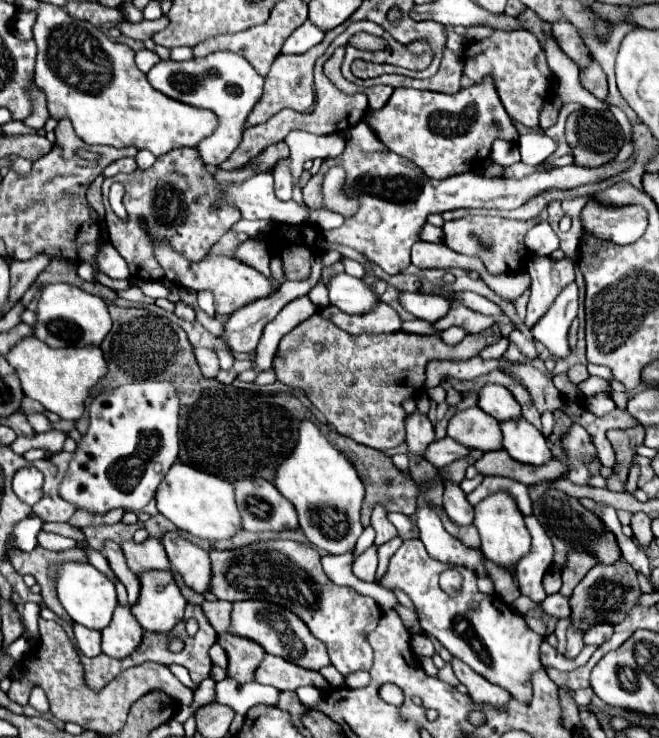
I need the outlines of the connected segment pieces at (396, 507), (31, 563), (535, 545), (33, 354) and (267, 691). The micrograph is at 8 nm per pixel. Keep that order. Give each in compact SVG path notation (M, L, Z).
M339 436L339 442L335 442L337 448L341 448L345 452L345 456L353 462L353 466L357 468L359 472L359 478L365 486L365 498L363 498L363 508L361 508L361 524L363 526L369 526L369 518L371 518L371 510L373 506L379 502L383 504L389 512L401 512L405 516L411 516L415 512L415 500L419 496L419 492L423 490L421 486L417 486L413 480L407 480L391 462L391 458L387 458L383 452L379 450L373 450L373 448L367 448L363 444L357 444L355 440L351 438L345 438Z
M35 546L33 552L21 552L21 550L9 552L9 562L13 564L13 568L21 576L31 574L37 580L37 584L41 586L41 596L43 596L45 606L49 610L53 610L57 616L61 616L65 622L71 622L71 620L67 618L63 606L59 604L59 600L55 596L55 568L57 568L57 564L69 562L69 560L87 560L87 554L81 548L51 552L41 546Z
M525 516L525 526L531 532L531 550L525 558L517 562L517 582L521 594L529 596L533 602L543 602L543 576L553 564L553 544L549 536L543 532L543 526L535 520L535 516Z
M33 336L19 340L15 348L7 352L7 362L17 370L23 392L41 402L45 410L57 414L63 420L79 420L83 414L83 404L89 396L91 386L95 386L107 374L107 362L99 346L85 348L51 348Z
M225 678L215 684L215 700L233 708L237 714L245 716L245 712L257 704L277 704L279 690L273 686L263 686L257 682L239 684L231 678Z

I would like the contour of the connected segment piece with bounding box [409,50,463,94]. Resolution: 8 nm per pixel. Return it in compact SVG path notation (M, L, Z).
M445 50L439 72L427 80L409 80L411 88L417 90L435 90L445 94L455 94L461 90L459 80L463 76L463 58L457 54L451 54L451 50Z

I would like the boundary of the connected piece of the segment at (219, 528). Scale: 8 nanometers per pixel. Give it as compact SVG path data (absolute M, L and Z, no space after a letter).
M175 462L163 476L155 494L155 502L157 510L165 518L169 518L179 530L185 530L205 540L231 538L237 530L241 530L239 510L233 496L233 484L181 462Z

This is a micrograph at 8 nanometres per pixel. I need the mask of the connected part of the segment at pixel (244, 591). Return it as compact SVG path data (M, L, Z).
M269 540L237 550L211 550L209 558L209 592L213 592L217 600L267 600L287 606L303 618L315 638L325 642L331 664L343 676L371 668L373 650L367 642L367 634L377 628L381 608L373 598L363 596L353 588L333 584L325 576L315 548L293 540Z

